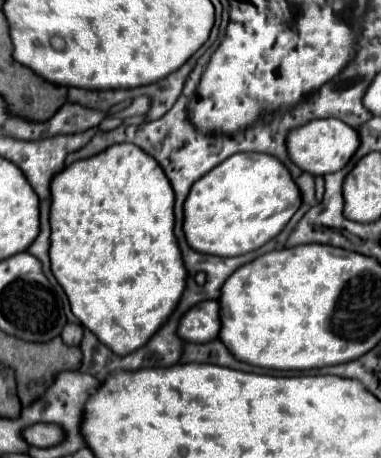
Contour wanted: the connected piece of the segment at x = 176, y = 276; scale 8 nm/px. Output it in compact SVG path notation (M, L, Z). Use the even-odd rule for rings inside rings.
M115 144L95 158L73 162L51 182L51 270L63 286L71 312L117 356L145 346L177 308L185 284L183 264L173 224L175 192L161 166L137 146Z

